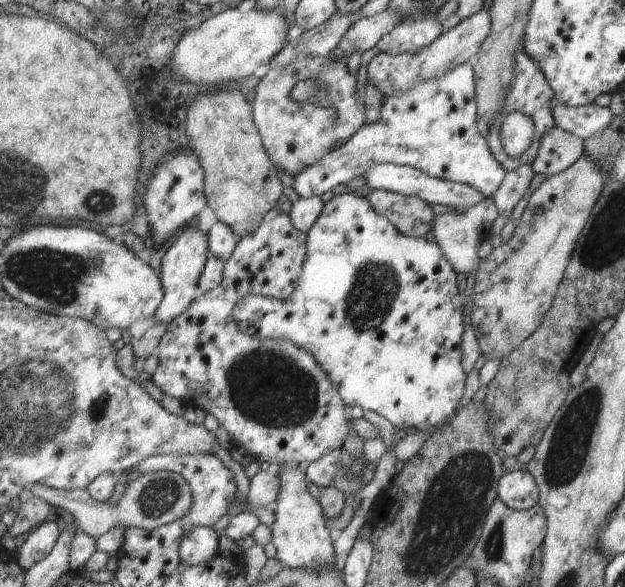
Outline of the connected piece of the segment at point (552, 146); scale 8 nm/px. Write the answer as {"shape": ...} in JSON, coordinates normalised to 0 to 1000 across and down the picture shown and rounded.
{"shape":[[[886,215],[866,232],[848,283],[854,295],[862,298],[885,298],[917,281],[930,262],[933,262],[931,240]]]}

